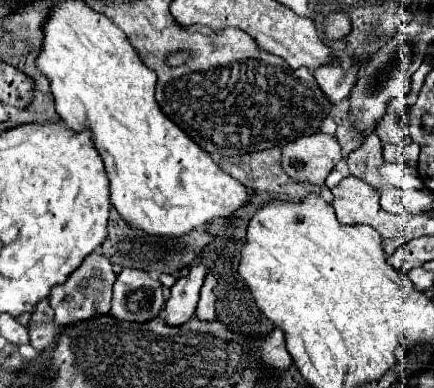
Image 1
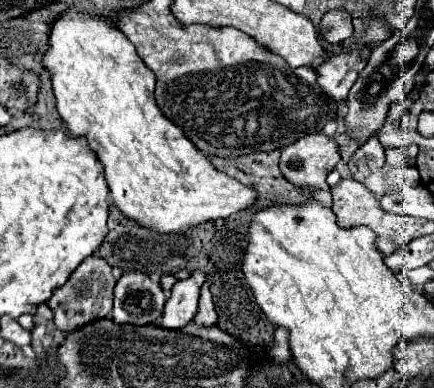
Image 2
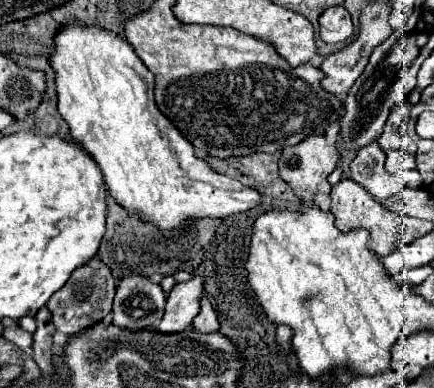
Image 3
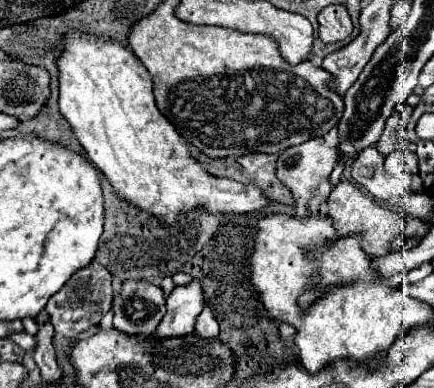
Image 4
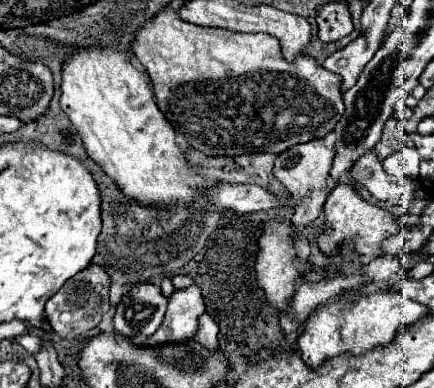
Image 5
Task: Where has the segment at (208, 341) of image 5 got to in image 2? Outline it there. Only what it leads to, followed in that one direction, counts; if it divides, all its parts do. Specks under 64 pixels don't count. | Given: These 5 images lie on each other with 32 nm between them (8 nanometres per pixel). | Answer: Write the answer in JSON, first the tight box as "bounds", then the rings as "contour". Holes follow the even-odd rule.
{"bounds":[194,280,216,326],"contour":[[[208,280],[202,286],[202,294],[200,294],[200,306],[198,306],[198,314],[194,316],[196,324],[200,326],[216,326],[216,312],[214,312],[214,304],[212,304],[212,294],[208,290]]]}

